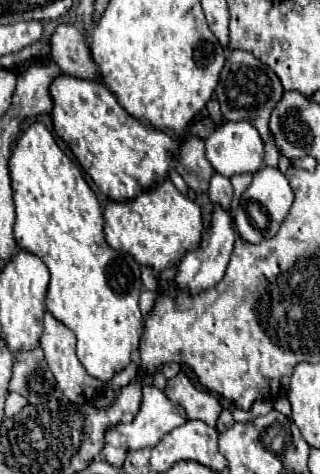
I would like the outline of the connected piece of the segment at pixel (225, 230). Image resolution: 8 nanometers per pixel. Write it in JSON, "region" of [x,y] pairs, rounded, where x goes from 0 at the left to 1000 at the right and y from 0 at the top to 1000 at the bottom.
{"region":[[[675,432],[669,449],[663,449],[663,479],[631,496],[625,521],[613,530],[581,534],[563,551],[563,559],[556,559],[556,576],[550,576],[556,605],[563,610],[594,610],[594,618],[625,618],[631,610],[669,605],[700,584],[700,572],[706,572],[719,538],[725,538],[731,504],[738,504],[738,492],[731,492],[731,479],[725,479],[719,441],[700,441],[700,437]]]}

